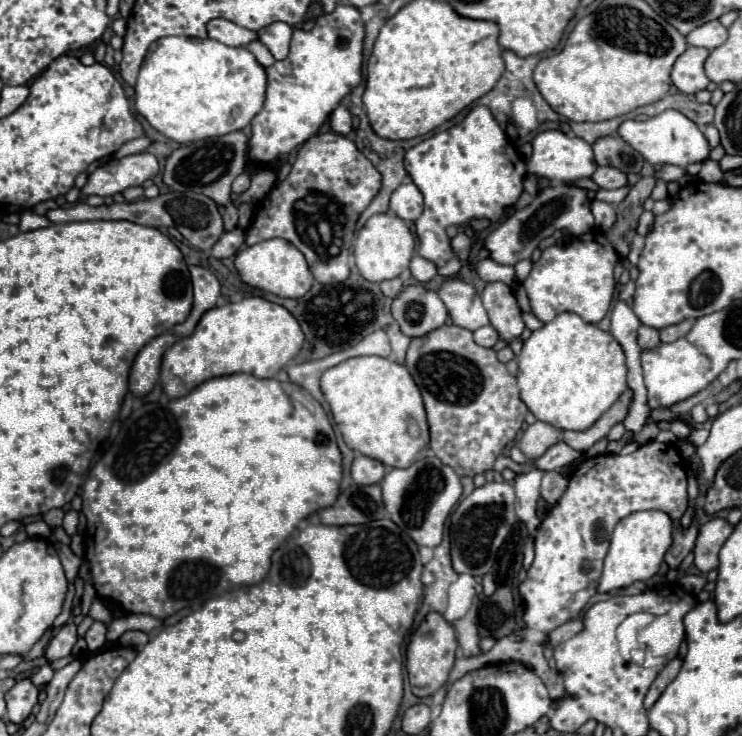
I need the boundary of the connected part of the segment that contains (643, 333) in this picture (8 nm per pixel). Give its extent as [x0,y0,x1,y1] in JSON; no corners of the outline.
[638,325,660,351]

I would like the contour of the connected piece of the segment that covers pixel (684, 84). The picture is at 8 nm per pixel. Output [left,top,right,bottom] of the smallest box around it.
[672,47,710,95]

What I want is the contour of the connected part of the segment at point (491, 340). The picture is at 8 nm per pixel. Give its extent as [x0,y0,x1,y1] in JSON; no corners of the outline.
[474,325,498,347]

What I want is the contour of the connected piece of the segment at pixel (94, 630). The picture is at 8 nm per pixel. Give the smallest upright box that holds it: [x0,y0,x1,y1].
[84,621,106,651]

